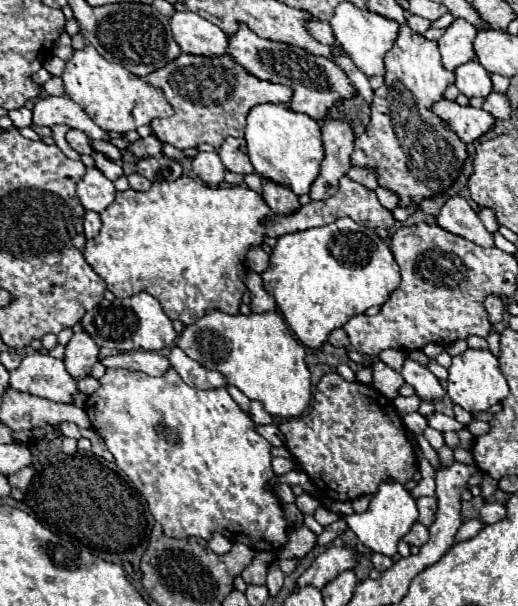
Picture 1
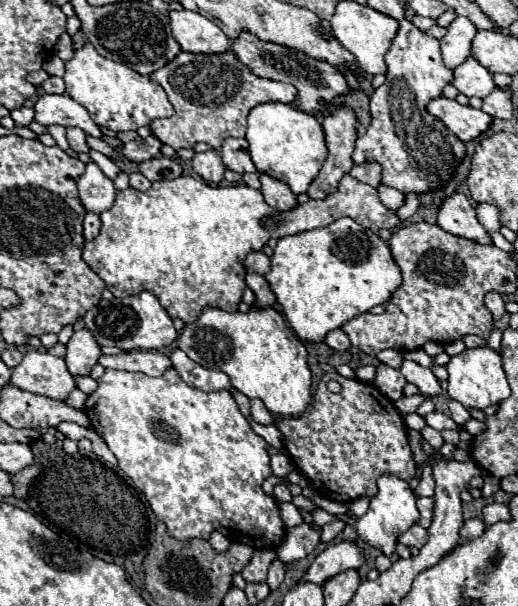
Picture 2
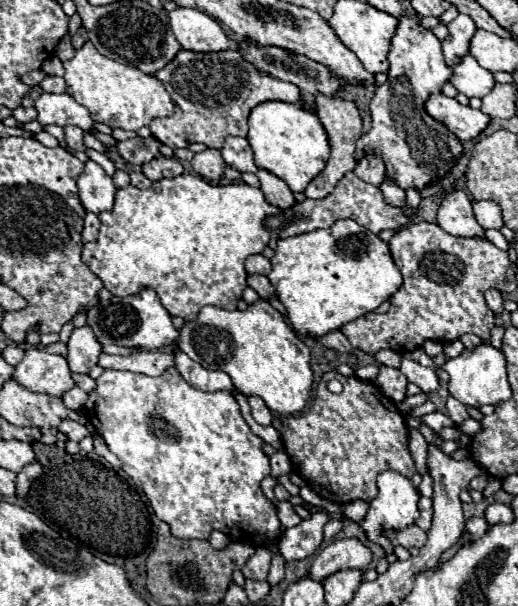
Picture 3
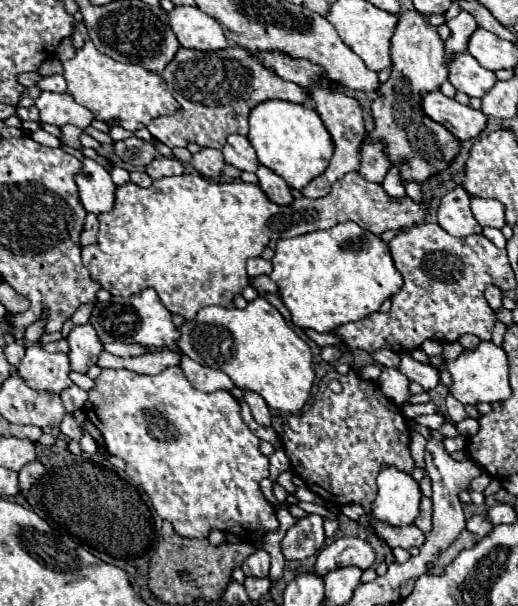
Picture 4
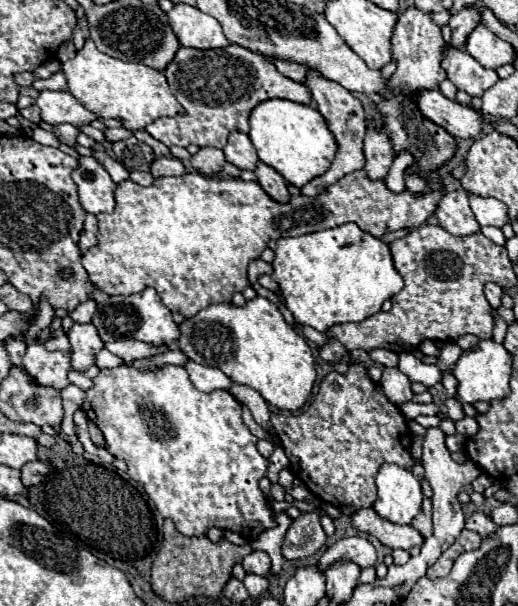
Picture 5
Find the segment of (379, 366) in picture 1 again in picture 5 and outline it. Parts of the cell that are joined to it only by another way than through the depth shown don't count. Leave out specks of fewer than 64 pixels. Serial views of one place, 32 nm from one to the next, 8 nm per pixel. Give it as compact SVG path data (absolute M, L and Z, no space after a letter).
M384 368L382 370L380 388L388 396L388 400L392 400L394 404L404 404L404 402L408 402L412 398L410 380L398 368Z

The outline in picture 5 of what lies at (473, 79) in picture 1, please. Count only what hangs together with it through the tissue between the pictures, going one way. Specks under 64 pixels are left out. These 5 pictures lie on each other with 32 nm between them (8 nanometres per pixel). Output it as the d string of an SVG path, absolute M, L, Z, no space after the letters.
M444 48L444 52L446 56L442 62L442 68L446 70L448 80L458 90L468 92L470 96L482 96L488 88L492 88L498 82L496 72L490 68L484 68L466 50Z

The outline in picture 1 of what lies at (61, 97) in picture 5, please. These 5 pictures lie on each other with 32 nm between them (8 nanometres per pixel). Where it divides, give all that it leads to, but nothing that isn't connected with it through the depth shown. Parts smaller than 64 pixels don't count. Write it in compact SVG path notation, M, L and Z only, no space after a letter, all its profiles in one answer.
M48 96L40 98L32 110L32 124L36 126L54 126L68 124L70 128L82 130L92 140L110 140L110 136L96 126L84 110L72 102L68 96Z

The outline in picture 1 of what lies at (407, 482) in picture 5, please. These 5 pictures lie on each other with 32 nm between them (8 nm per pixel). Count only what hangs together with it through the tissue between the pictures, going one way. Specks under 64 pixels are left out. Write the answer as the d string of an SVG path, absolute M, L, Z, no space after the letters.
M382 482L378 492L374 494L374 498L370 500L370 506L366 512L362 514L352 514L352 516L344 516L344 520L348 522L350 530L358 536L358 540L370 548L372 552L384 554L384 556L394 556L398 542L402 540L402 536L408 534L408 530L412 528L412 524L418 520L418 510L416 510L416 500L412 498L412 494L402 486L402 484L394 484L394 482Z

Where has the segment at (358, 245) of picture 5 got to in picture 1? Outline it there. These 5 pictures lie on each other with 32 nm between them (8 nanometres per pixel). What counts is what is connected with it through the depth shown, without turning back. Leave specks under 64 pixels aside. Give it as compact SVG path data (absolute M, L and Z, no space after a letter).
M350 218L280 236L272 248L270 266L260 276L294 336L316 350L332 330L342 328L352 316L384 304L400 284L400 268L390 248L374 230Z

